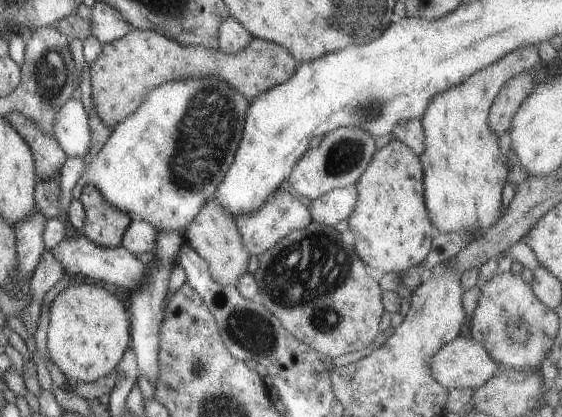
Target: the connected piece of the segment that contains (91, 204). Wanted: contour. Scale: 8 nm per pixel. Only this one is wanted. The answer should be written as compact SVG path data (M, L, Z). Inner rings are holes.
M86 184L80 195L86 220L81 233L94 244L106 248L114 248L122 244L122 238L130 223L134 220L122 212L110 206L106 198L96 190L96 186Z

